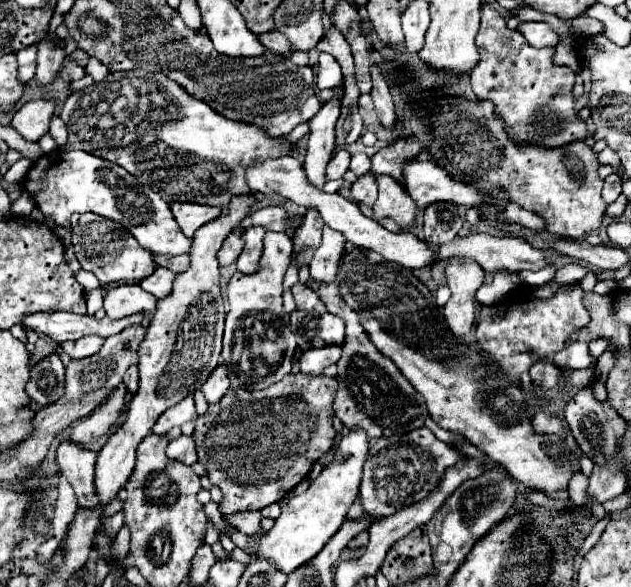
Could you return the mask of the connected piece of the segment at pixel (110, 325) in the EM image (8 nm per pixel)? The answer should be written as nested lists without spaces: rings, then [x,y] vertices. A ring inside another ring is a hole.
[[[50,311],[50,313],[32,313],[22,319],[22,325],[26,329],[32,329],[36,333],[44,333],[52,337],[58,343],[74,341],[84,335],[98,335],[98,337],[110,337],[126,329],[128,325],[136,325],[142,321],[142,315],[130,315],[122,319],[96,319],[90,315],[74,315],[68,311]]]

